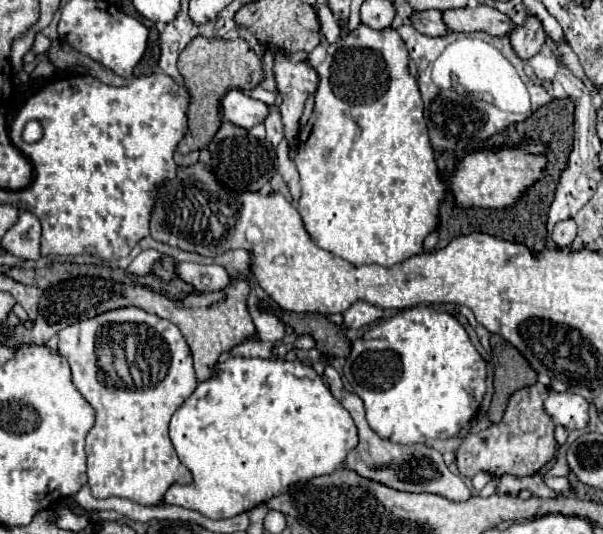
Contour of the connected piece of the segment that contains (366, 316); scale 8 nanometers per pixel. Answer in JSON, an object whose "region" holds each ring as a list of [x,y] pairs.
{"region":[[[357,301],[343,313],[343,325],[349,329],[359,329],[377,323],[381,317],[383,317],[383,309],[365,301]]]}

